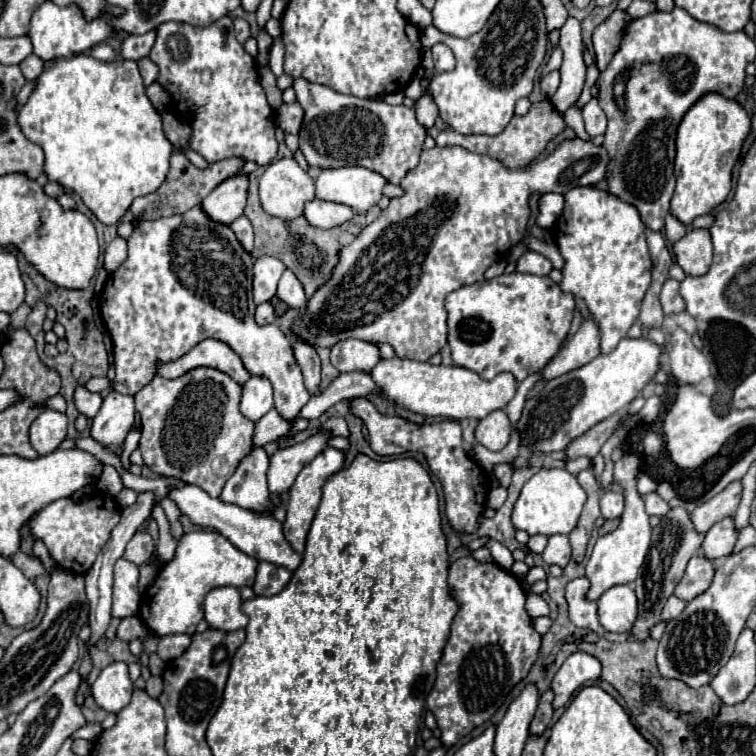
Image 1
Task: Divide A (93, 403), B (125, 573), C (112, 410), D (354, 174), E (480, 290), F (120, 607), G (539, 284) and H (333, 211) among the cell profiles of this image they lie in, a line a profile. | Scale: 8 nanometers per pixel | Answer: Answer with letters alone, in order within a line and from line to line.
A
B F
C
D
E G
H

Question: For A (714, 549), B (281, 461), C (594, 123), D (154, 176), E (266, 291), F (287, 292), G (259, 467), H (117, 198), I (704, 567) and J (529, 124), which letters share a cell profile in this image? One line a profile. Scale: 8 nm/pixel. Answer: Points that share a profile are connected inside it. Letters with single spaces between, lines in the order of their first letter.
A
B
C
D H
E
F
G
I
J

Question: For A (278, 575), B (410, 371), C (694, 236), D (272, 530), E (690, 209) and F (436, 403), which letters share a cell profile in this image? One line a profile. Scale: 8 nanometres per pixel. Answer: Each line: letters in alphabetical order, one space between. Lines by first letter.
A
B F
C
D
E

